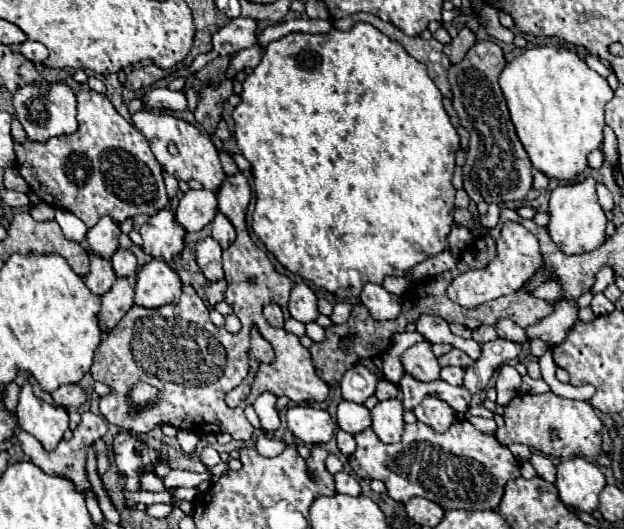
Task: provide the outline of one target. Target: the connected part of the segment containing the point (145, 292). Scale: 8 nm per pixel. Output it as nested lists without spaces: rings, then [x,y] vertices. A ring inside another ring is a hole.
[[[150,260],[136,278],[134,302],[146,308],[158,308],[178,302],[182,294],[182,280],[164,260]]]

